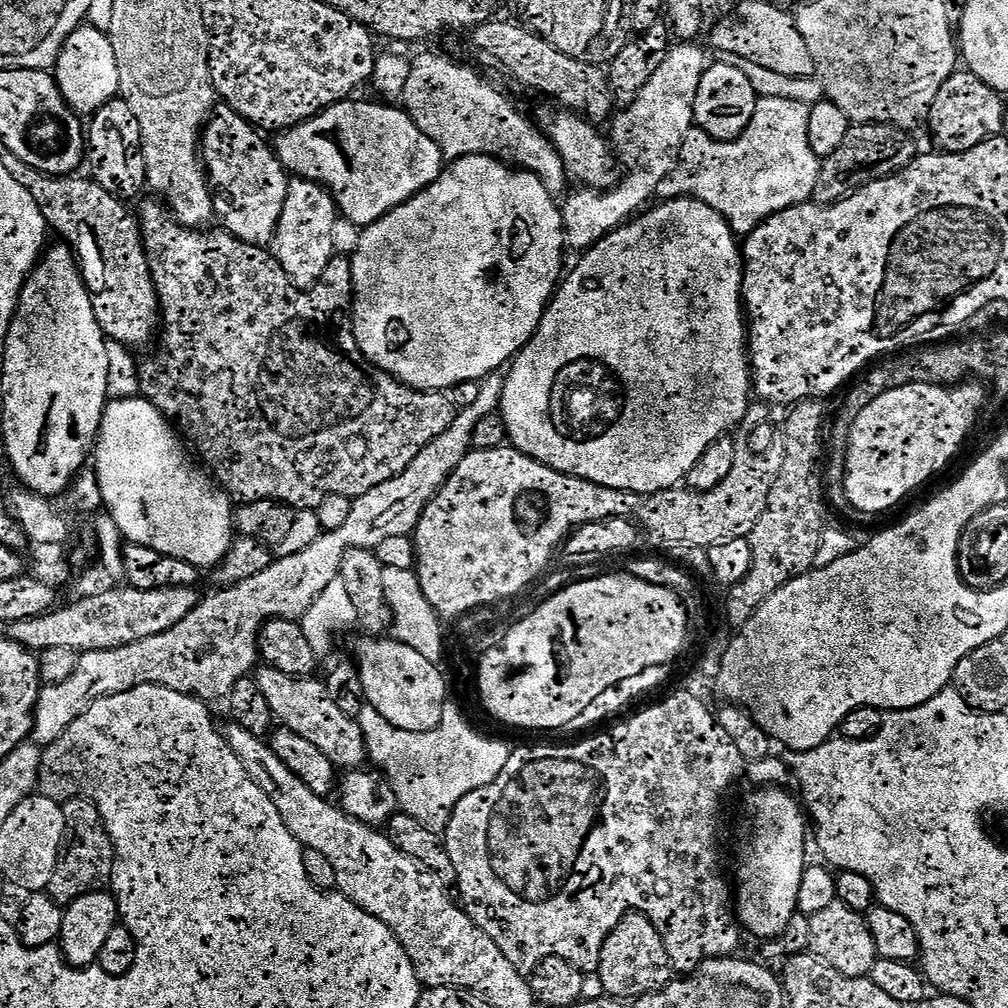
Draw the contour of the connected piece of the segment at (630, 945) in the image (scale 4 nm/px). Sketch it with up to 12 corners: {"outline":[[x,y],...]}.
{"outline":[[629,912],[602,946],[609,997],[657,983],[668,950],[642,913]]}

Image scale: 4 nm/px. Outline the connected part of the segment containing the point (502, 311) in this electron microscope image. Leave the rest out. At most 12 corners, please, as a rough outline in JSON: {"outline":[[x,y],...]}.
{"outline":[[453,159],[361,231],[351,331],[452,390],[532,341],[566,272],[527,170]]}

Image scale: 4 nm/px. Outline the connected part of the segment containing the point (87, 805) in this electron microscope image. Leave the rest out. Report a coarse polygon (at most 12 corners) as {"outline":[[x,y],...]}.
{"outline":[[91,800],[62,807],[68,830],[46,893],[67,906],[109,887],[112,839]]}

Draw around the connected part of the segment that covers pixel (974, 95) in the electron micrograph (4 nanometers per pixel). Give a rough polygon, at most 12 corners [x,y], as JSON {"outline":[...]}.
{"outline":[[957,70],[926,124],[935,147],[961,152],[1004,129],[1005,97]]}

